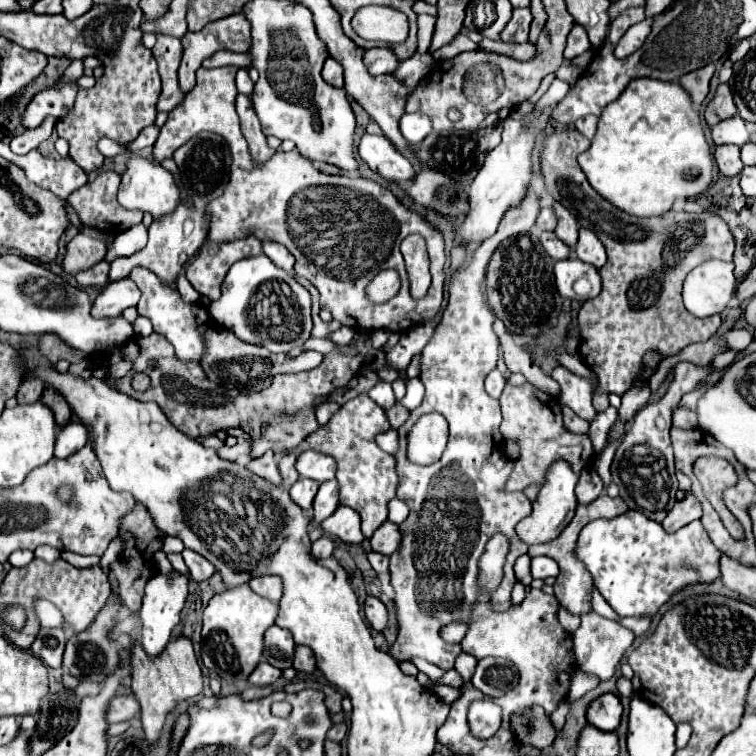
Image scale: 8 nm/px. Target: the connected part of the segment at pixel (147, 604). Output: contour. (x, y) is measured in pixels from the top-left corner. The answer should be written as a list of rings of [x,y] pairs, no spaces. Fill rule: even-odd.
[[[173,573],[173,575],[155,575],[151,577],[151,581],[145,587],[145,597],[143,597],[143,609],[141,609],[141,647],[149,657],[157,657],[169,643],[173,629],[179,623],[179,613],[185,605],[185,597],[187,597],[187,575],[181,573]]]

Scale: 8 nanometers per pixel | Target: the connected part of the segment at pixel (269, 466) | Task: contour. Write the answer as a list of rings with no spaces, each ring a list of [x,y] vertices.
[[[265,453],[265,455],[257,457],[257,459],[253,459],[253,461],[247,465],[247,469],[249,469],[251,473],[267,479],[267,481],[273,483],[273,485],[281,485],[281,481],[283,481],[273,453]]]

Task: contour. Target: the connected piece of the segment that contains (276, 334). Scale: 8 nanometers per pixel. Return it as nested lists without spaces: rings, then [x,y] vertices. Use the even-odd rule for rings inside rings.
[[[267,255],[237,261],[221,285],[221,299],[209,307],[211,317],[231,329],[241,341],[263,345],[271,353],[289,353],[301,347],[311,335],[311,295],[299,285],[293,273],[279,269]]]

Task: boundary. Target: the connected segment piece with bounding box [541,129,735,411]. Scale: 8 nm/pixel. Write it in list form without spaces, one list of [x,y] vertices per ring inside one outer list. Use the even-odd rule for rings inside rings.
[[[561,131],[545,139],[541,151],[543,179],[553,199],[565,205],[581,227],[591,229],[607,249],[607,265],[599,269],[603,289],[597,297],[587,299],[579,311],[579,357],[597,375],[593,407],[607,409],[607,395],[623,395],[637,377],[643,375],[643,355],[657,351],[663,357],[679,353],[683,347],[711,339],[719,319],[697,319],[683,307],[681,285],[685,275],[709,259],[731,261],[733,235],[723,219],[715,213],[677,213],[669,211],[659,217],[633,217],[603,199],[579,169],[579,153],[589,149],[589,139],[581,133]]]

